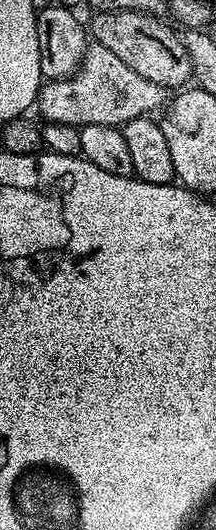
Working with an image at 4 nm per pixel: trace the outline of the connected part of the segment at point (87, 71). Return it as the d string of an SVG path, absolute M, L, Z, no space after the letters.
M90 43L87 44L82 66L72 76L43 84L38 93L36 109L54 125L121 127L127 121L153 114L153 109L161 110L167 101L168 91L163 85L144 79L144 75L136 75L136 71L132 71L132 67L128 67L128 63L121 61L114 52L108 51L108 47Z

